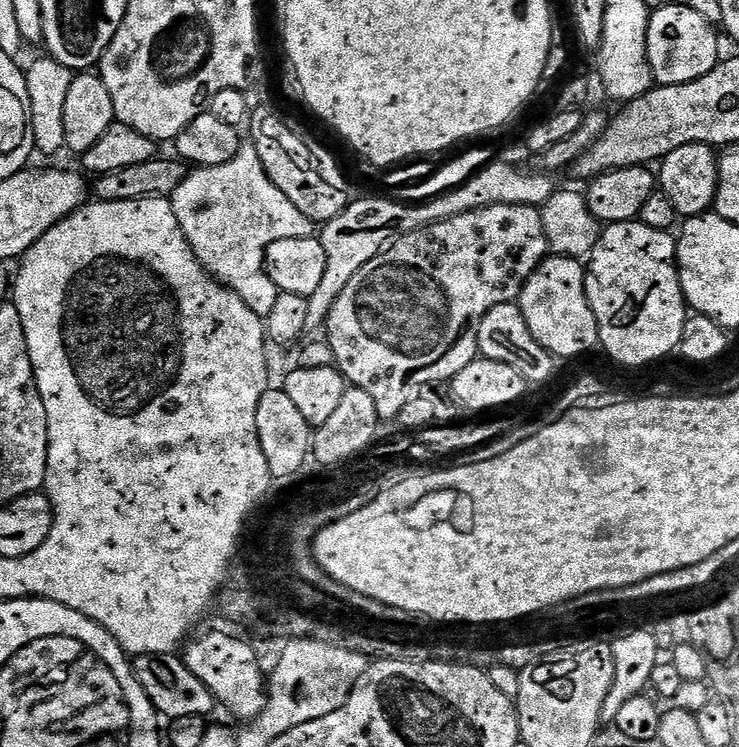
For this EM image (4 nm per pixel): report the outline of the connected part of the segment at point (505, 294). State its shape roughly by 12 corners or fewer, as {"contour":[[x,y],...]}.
{"contour":[[534,206],[407,232],[338,294],[381,421],[480,351],[548,255]]}

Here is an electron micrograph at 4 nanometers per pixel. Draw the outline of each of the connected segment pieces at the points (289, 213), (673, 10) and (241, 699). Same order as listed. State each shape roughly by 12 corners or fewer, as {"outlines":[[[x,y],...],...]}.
{"outlines":[[[255,146],[170,199],[205,272],[267,318],[264,268],[314,225]],[[690,6],[648,17],[657,85],[694,82],[722,59],[717,29]],[[228,632],[189,639],[182,659],[221,709],[262,714],[266,676],[251,643]]]}

